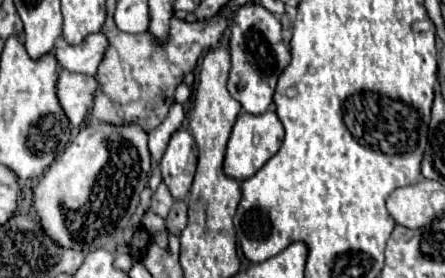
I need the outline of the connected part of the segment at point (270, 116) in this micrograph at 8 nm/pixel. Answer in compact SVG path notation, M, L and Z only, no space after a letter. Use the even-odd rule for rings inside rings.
M267 110L265 114L257 114L257 116L241 112L237 116L231 138L227 142L227 152L225 152L225 160L223 160L225 174L237 182L251 178L255 172L259 172L263 168L263 164L271 156L277 154L277 150L281 148L281 142L283 142L283 124L275 112Z

